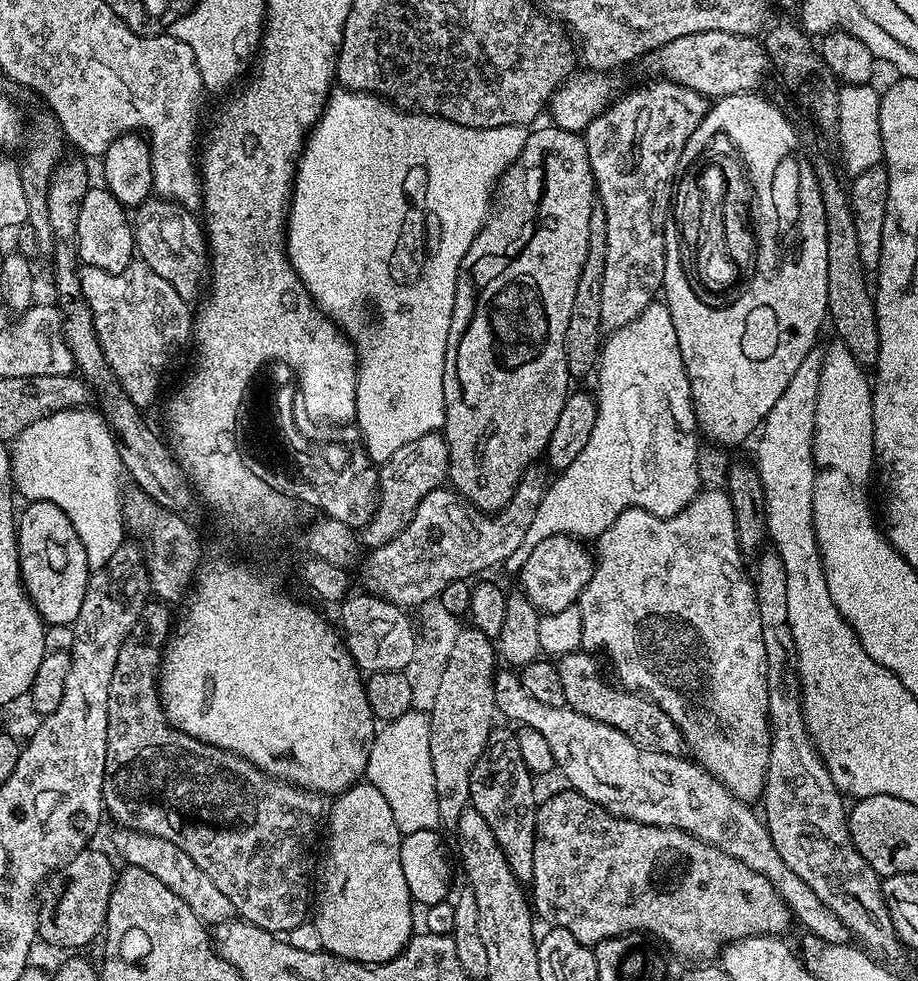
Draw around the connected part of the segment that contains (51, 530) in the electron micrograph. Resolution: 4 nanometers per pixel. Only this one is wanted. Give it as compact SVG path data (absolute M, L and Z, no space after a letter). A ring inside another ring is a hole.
M30 500L23 506L24 513L19 513L16 530L20 582L45 625L71 626L78 618L78 610L82 610L82 598L86 598L90 575L88 548L82 546L80 532L74 530L72 518L63 508L54 506L54 502Z

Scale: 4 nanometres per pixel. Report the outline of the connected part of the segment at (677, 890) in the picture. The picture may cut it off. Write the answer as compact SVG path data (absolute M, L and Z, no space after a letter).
M567 790L568 792L556 792L553 794L549 800L541 799L539 801L536 810L536 841L534 842L534 870L532 871L532 879L530 881L530 903L534 909L535 915L540 916L545 920L545 925L561 928L562 930L570 930L570 934L574 934L574 938L578 938L578 942L589 946L595 946L603 942L604 940L609 940L615 936L627 936L629 934L647 934L649 937L655 938L659 943L663 944L664 947L669 948L670 951L675 952L677 957L685 958L684 956L689 956L690 959L696 960L692 962L704 962L707 956L712 956L721 951L725 946L733 944L736 940L744 940L748 936L775 936L777 938L783 937L784 931L788 927L794 924L794 917L791 909L788 908L784 899L778 894L778 890L774 890L774 886L766 878L762 878L762 874L758 874L758 870L750 870L750 866L746 866L742 862L738 862L738 858L730 858L730 854L726 854L722 850L718 850L714 846L710 846L706 842L702 842L698 838L694 838L690 834L686 834L682 830L677 828L663 828L662 826L650 826L649 824L643 824L642 822L634 822L633 820L627 820L621 816L614 816L611 812L607 812L602 806L595 804L590 798L586 798L581 794L581 792L575 790Z

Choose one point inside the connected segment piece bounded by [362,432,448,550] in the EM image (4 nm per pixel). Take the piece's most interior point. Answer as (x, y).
(413, 471)

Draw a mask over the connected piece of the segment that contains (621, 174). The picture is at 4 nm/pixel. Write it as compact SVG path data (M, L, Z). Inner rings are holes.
M663 78L653 84L636 88L625 96L617 95L598 118L594 118L582 135L590 158L592 176L596 179L599 207L606 214L606 258L602 270L601 329L615 330L626 326L645 312L664 287L664 267L670 263L664 245L664 227L670 224L670 209L674 204L671 180L681 167L682 150L702 122L710 107L709 97L698 94L681 84Z

